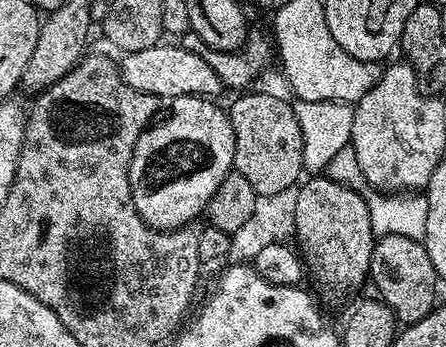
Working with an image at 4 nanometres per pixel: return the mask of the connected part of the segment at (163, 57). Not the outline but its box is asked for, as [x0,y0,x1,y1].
[120,42,224,102]

